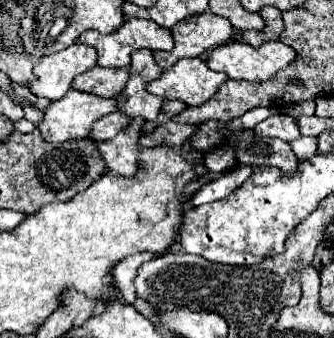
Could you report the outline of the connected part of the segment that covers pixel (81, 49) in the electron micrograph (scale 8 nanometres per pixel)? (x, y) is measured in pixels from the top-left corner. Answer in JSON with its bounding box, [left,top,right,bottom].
[29,43,97,101]

